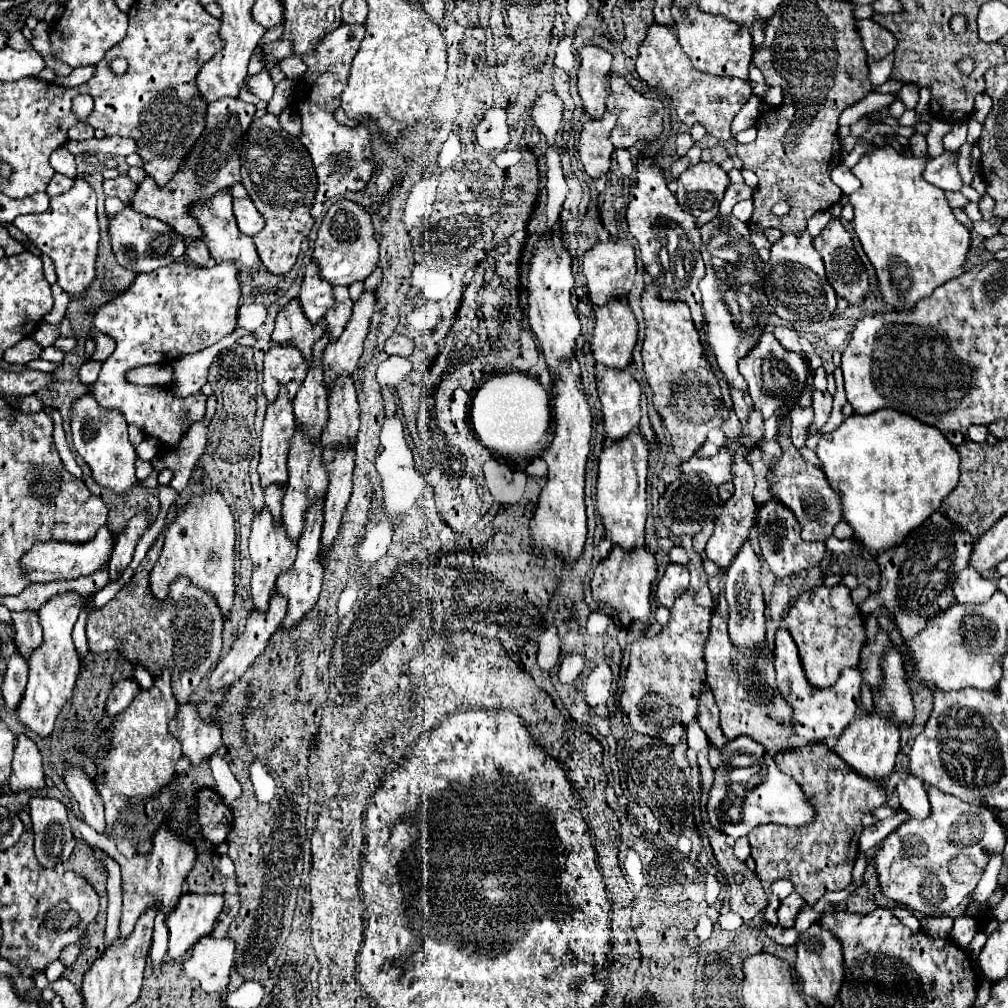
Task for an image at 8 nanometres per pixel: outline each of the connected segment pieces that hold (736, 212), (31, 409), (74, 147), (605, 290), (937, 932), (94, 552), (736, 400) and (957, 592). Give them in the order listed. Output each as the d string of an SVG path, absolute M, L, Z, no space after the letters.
M752 199L744 200L739 203L737 203L732 211L733 215L735 217L738 217L740 221L748 221L753 213L753 201Z
M28 395L28 397L22 397L20 403L16 403L20 407L20 411L26 411L26 413L38 413L42 411L42 403L36 395Z
M104 137L104 139L88 139L88 141L66 141L64 147L72 155L80 153L106 153L106 155L130 155L136 153L138 145L130 137Z
M608 239L606 243L596 243L590 251L582 257L582 271L588 281L588 297L594 305L602 307L610 299L622 299L632 289L634 277L636 277L636 255L634 247L628 243L622 243L618 239Z
M949 916L923 917L920 923L922 923L921 929L925 930L924 933L935 938L948 938L952 930L953 919Z
M102 527L92 541L86 541L84 545L72 545L72 543L36 543L24 557L22 557L22 571L28 575L32 583L52 583L52 581L72 581L78 577L92 575L104 567L108 567L108 561L112 557L114 549L114 537L112 533Z
M724 379L724 381L726 381L726 385L728 385L728 389L730 389L730 395L732 395L732 407L734 407L736 415L738 415L738 419L744 421L746 415L748 415L748 411L752 409L752 399L750 399L750 395L748 395L746 391L734 389L728 379Z
M968 565L968 569L962 569L956 575L956 581L952 581L952 593L956 597L956 603L986 601L996 589L996 583L984 579L976 569L972 569L972 565Z

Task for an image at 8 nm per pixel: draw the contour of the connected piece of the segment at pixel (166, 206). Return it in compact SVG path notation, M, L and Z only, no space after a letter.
M222 99L210 103L206 109L204 135L200 135L200 141L196 141L192 153L184 157L180 173L176 173L176 177L172 177L172 181L162 187L158 187L156 181L146 175L144 181L138 183L136 195L130 203L132 209L148 217L158 217L184 241L204 241L204 231L200 229L200 225L196 225L188 209L192 209L196 201L208 201L212 193L218 193L220 189L230 189L240 183L240 147L244 133L248 131L250 121L254 119L254 113L256 107L242 99Z

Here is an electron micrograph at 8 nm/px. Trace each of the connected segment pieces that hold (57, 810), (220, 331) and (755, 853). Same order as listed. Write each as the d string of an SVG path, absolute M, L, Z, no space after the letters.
M32 797L28 801L34 837L36 837L36 859L40 865L52 869L64 863L74 849L74 835L64 803L52 797Z
M226 261L214 267L194 267L186 263L170 263L166 267L160 267L152 273L138 273L134 285L118 295L114 301L100 307L100 311L94 315L94 329L104 331L116 341L116 351L102 363L98 381L94 383L94 399L104 409L118 409L126 423L134 423L142 433L156 437L166 449L176 451L176 445L180 443L184 435L184 423L182 421L200 421L206 415L206 395L192 395L186 399L172 397L170 387L138 387L126 381L126 373L130 369L150 364L162 364L174 361L186 354L196 353L206 349L208 345L214 345L224 335L232 333L236 329L236 311L240 305L240 281L238 281L238 269L234 261Z
M810 743L800 749L784 751L784 753L776 755L774 761L782 773L794 777L796 783L804 789L808 803L816 809L816 817L808 825L800 825L800 827L784 827L784 825L768 823L768 825L760 825L760 827L752 829L752 833L748 833L748 841L752 847L750 857L756 861L758 879L764 885L772 883L774 879L788 879L794 883L800 897L808 905L814 905L824 893L842 891L850 885L850 875L854 869L856 855L858 855L858 839L864 829L860 819L862 819L862 815L870 813L872 809L884 805L886 789L880 783L868 781L868 779L860 777L858 773L854 773L848 765L844 765L844 761L836 753L832 753L832 749L826 747L826 743Z

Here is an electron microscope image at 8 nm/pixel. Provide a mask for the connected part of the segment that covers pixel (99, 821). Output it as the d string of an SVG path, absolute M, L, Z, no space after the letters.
M78 767L78 769L66 769L64 773L66 787L72 793L72 797L78 801L78 809L82 813L82 819L96 829L98 833L106 831L104 823L104 801L94 789L94 781Z

